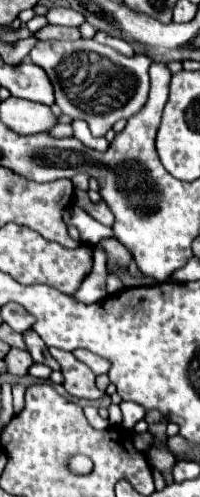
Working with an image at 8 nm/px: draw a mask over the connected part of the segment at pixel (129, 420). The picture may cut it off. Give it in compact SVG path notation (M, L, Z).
M123 401L121 403L121 411L123 411L123 423L121 423L121 427L127 429L127 431L133 431L135 423L141 421L145 417L145 413L147 413L141 405L137 405L133 401Z

